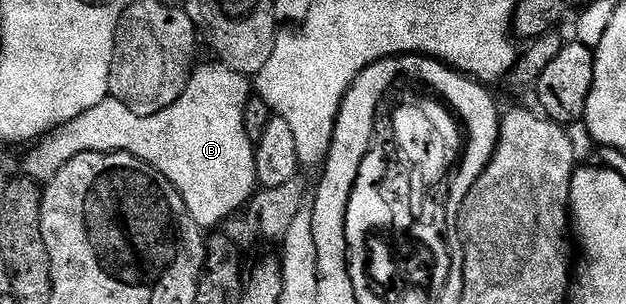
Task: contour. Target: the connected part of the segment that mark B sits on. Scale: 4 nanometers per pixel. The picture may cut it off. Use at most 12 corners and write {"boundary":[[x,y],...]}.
{"boundary":[[198,64],[171,107],[106,99],[30,148],[48,183],[84,153],[130,153],[202,230],[258,188],[250,78]]}

